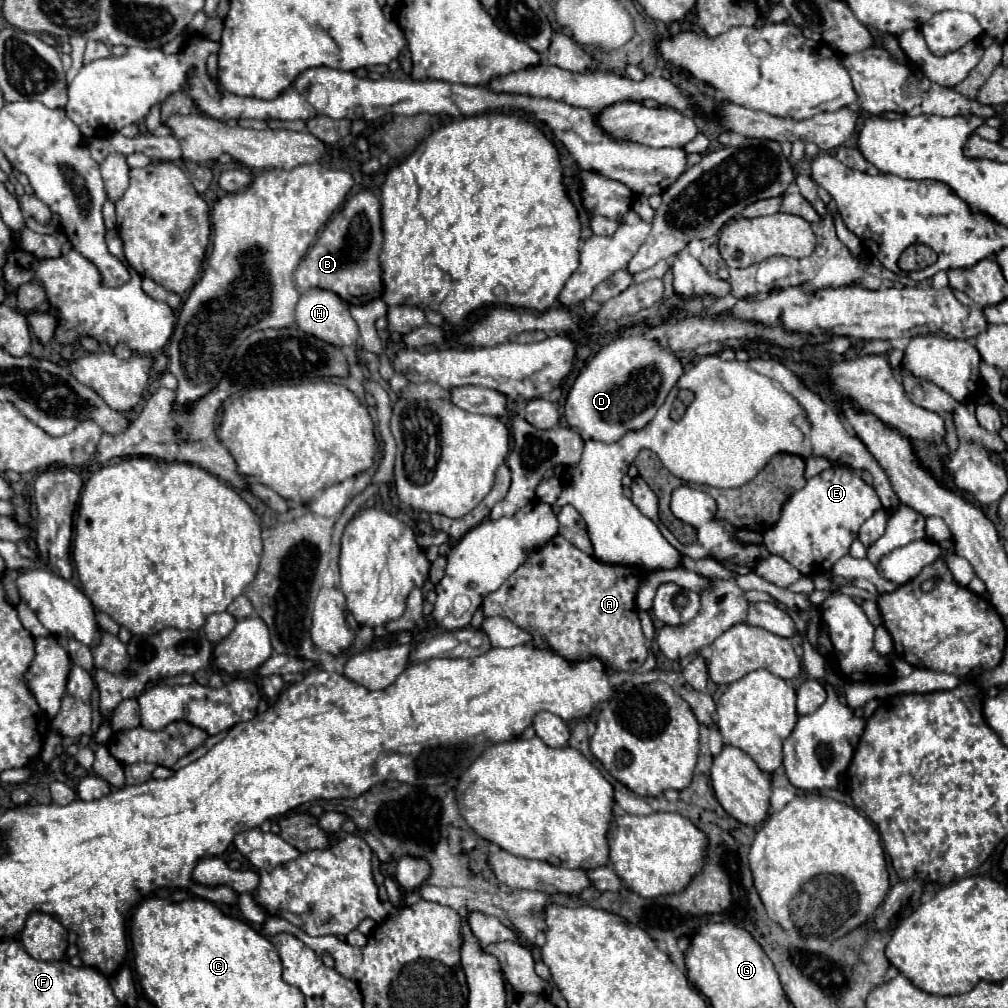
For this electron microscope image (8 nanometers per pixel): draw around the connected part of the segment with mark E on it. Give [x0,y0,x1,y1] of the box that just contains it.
[764,466,882,574]

